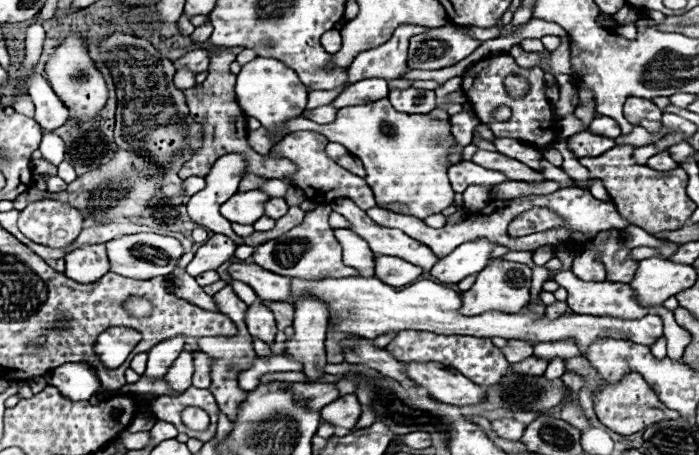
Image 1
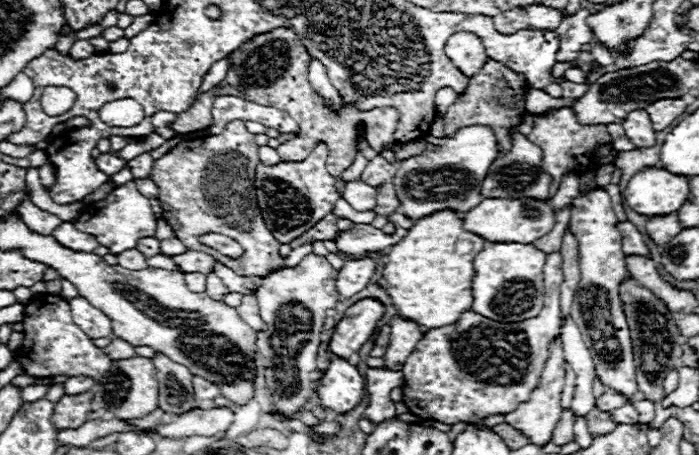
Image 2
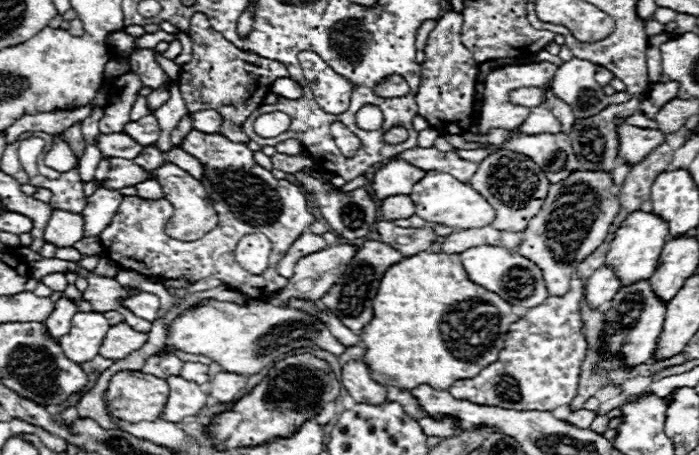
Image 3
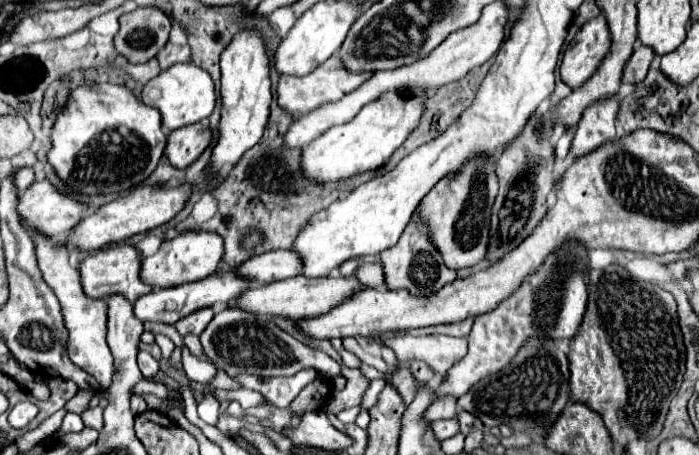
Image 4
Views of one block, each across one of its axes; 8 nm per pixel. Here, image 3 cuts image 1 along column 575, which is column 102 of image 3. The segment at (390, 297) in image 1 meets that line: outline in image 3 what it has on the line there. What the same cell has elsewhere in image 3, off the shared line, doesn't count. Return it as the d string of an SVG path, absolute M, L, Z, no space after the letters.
M76 312L72 318L72 328L60 338L62 352L82 364L98 354L98 348L108 332L110 324L100 312Z

